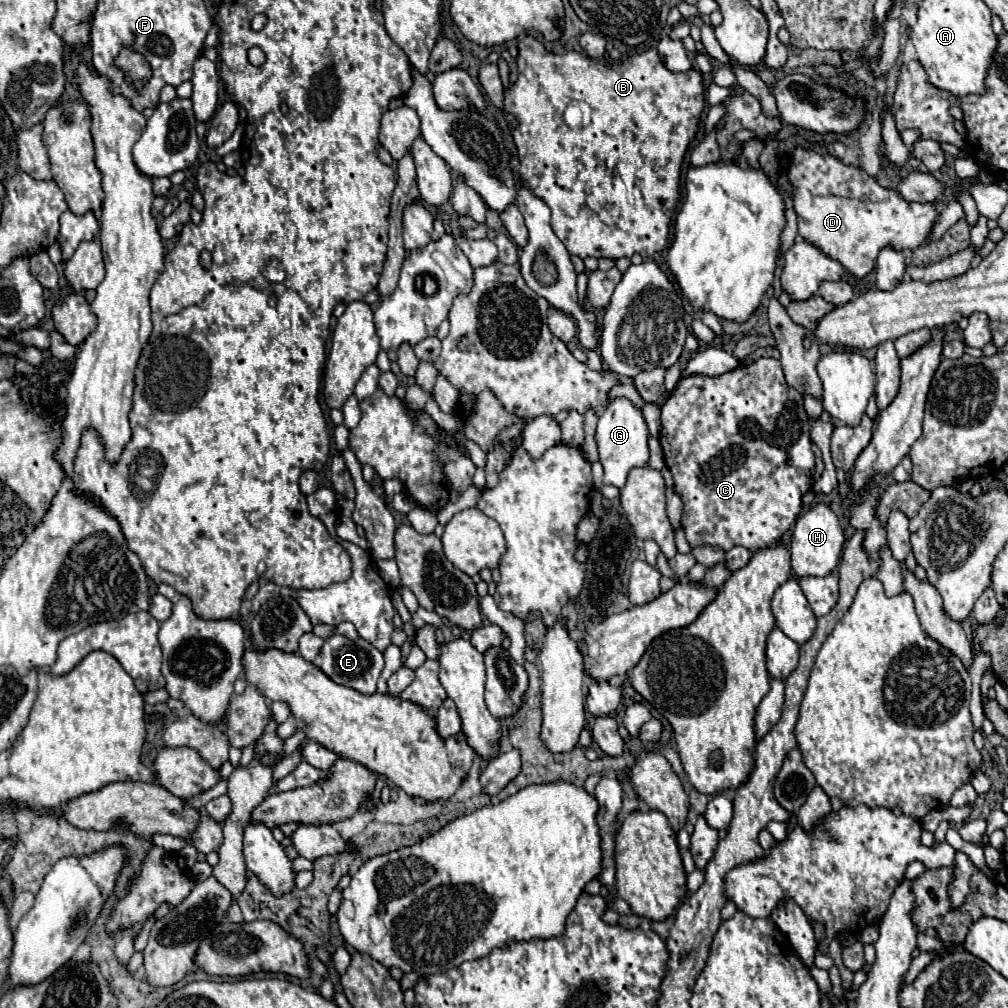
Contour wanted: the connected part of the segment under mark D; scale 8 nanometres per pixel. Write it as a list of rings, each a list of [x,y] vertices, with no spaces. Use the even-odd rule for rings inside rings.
[[[802,146],[794,148],[794,152],[790,156],[788,182],[792,184],[792,190],[794,190],[794,210],[798,214],[798,234],[806,242],[810,242],[818,250],[822,250],[826,256],[840,262],[848,272],[852,272],[858,278],[866,276],[874,268],[874,260],[884,246],[892,244],[896,250],[906,250],[906,248],[916,248],[916,246],[924,244],[938,220],[936,202],[926,202],[926,204],[906,202],[896,194],[896,190],[882,188],[862,168],[846,166],[832,154],[822,156],[814,150],[808,150]]]

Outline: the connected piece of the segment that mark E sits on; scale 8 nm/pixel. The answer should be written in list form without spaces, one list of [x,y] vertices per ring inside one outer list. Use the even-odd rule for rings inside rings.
[[[334,634],[330,636],[320,654],[316,656],[314,664],[330,678],[334,680],[336,684],[342,684],[342,686],[348,686],[348,688],[354,688],[362,694],[374,694],[376,692],[376,682],[380,678],[380,672],[382,672],[382,666],[384,666],[384,658],[382,658],[382,652],[378,648],[374,648],[368,640],[364,638],[358,638],[358,640],[348,640],[346,636],[340,636],[340,634]]]

